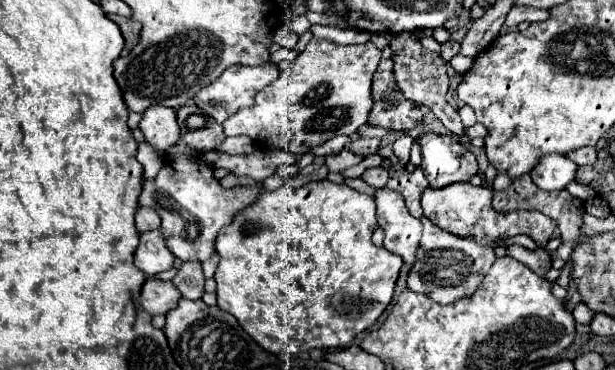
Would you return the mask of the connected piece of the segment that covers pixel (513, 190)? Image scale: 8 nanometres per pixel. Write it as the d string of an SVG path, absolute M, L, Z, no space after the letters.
M528 174L520 176L518 180L512 180L512 184L506 190L494 190L492 188L492 204L496 210L504 212L504 210L538 210L550 218L554 218L558 222L560 234L564 242L576 240L580 236L580 226L582 226L582 214L584 214L584 202L578 198L572 198L570 192L566 190L556 190L556 192L546 192L534 186L532 178Z

